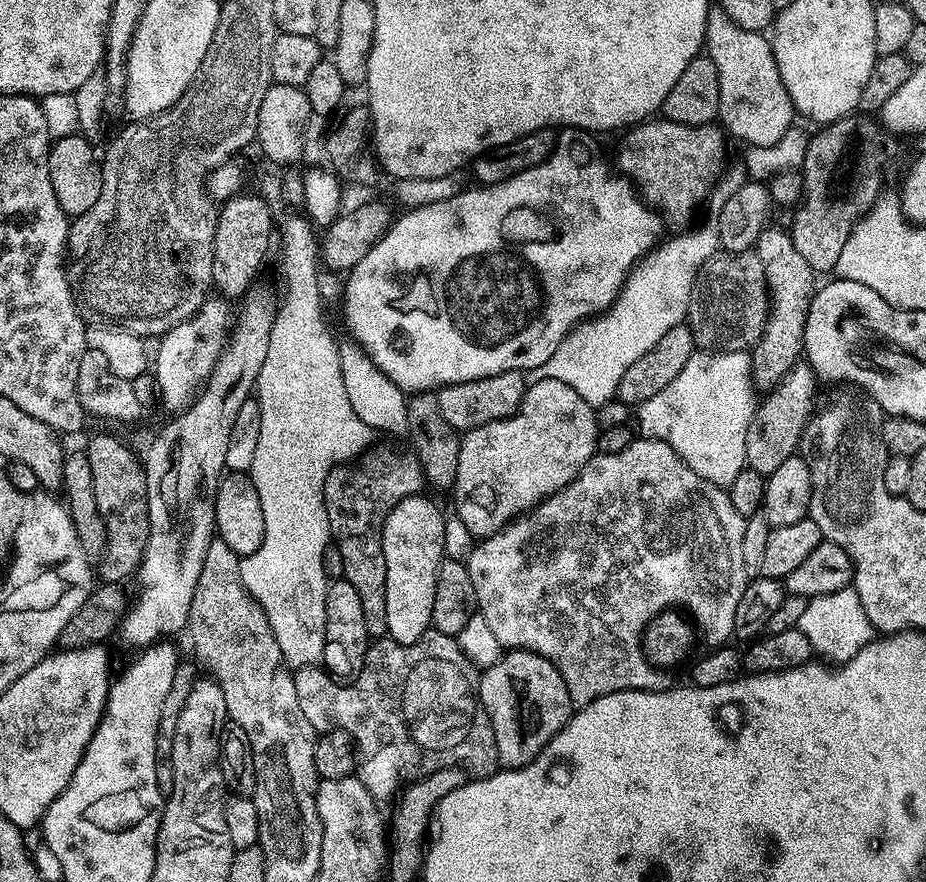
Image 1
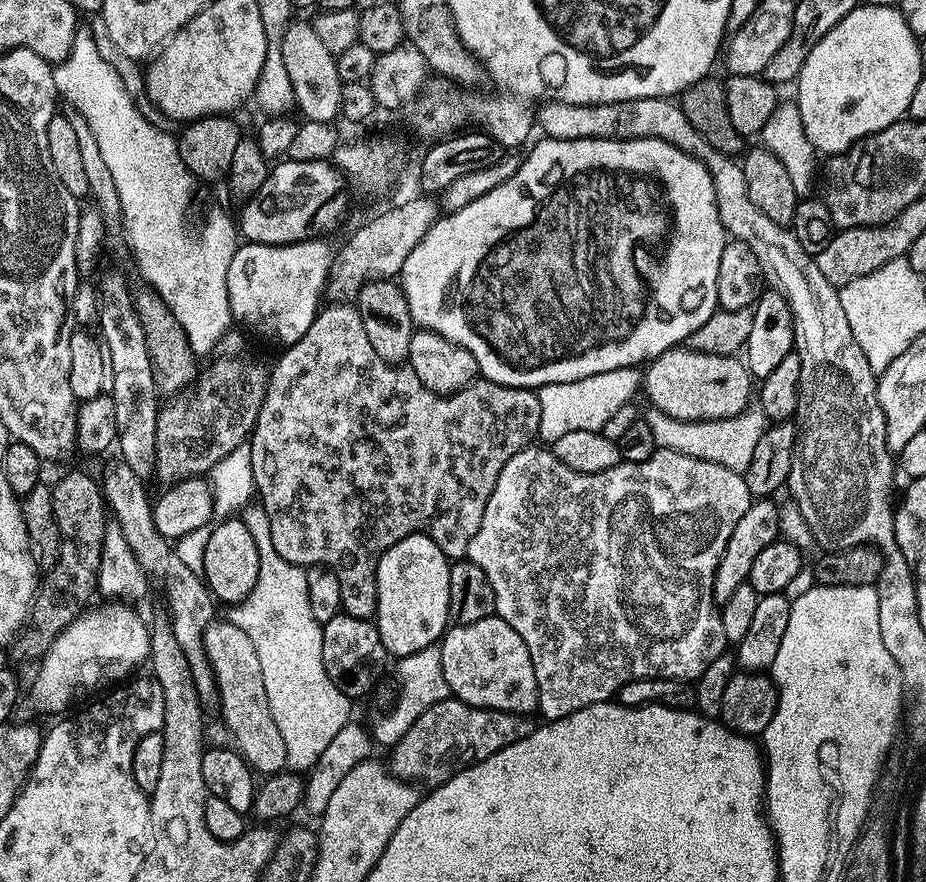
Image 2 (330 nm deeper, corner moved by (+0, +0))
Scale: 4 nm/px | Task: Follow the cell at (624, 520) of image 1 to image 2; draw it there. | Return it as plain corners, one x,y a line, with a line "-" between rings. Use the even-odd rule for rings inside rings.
535,447
524,448
502,466
502,474
498,474
498,482
494,482
494,494
490,494
490,502
486,502
482,526
478,526
478,534
470,538
467,559
473,560
484,571
486,578
490,578
490,586
494,586
496,615
518,630
518,638
522,638
522,642
526,642
526,650
530,650
530,662
534,662
534,678
538,682
539,715
544,715
543,719
551,722
566,718
591,704
611,701
621,686
631,680
697,680
714,658
726,652
720,612
712,598
712,586
726,542
730,542
734,526
738,526
742,514
750,510
754,499
743,475
718,462
704,461
659,447
654,455
646,458
646,462
621,462
610,470
586,474
570,470
570,466
563,464
555,451
548,449
547,452
544,448

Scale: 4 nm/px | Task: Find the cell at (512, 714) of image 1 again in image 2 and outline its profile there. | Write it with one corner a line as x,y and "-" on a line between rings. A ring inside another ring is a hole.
494,615
490,618
482,618
482,622
470,622
469,624
457,624
449,627
445,631
442,639
438,644
440,650
440,662
442,666
442,674
448,683
448,691
455,699
466,702
471,708
493,708
494,710
502,710
503,712
514,712
517,714
532,714
538,708
538,682
534,678
534,662
530,662
530,650
526,650
526,642
522,642
522,638
518,638
518,630
514,630
508,625
501,616

